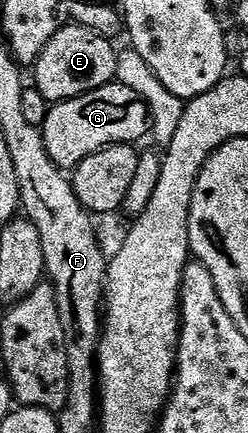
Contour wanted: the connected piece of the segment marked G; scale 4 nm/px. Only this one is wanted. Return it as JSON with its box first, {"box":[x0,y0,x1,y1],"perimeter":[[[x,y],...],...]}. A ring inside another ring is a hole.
{"box":[42,80,151,171],"perimeter":[[[117,80],[108,83],[104,88],[96,88],[79,98],[73,98],[67,102],[59,102],[51,105],[46,122],[42,127],[44,144],[48,148],[48,156],[56,165],[61,166],[63,171],[73,171],[75,166],[92,156],[98,150],[103,150],[105,146],[120,146],[123,144],[138,144],[142,137],[151,133],[151,122],[149,108],[144,99],[130,87]]]}

